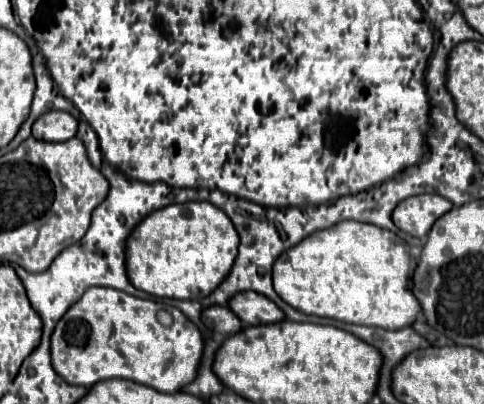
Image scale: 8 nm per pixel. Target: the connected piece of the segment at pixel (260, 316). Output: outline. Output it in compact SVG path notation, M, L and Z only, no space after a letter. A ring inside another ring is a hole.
M245 290L245 292L237 292L229 304L227 304L237 318L245 324L245 326L257 326L257 324L273 324L283 320L281 310L277 308L277 304L273 304L269 298Z

